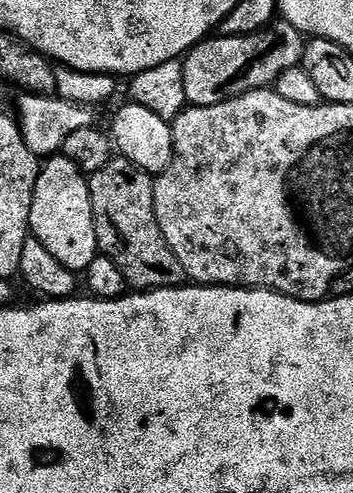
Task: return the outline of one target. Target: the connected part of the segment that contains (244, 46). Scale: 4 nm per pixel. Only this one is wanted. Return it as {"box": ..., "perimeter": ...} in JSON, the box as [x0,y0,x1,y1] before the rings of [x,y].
{"box":[182,18,305,107],"perimeter":[[[276,18],[265,25],[261,30],[244,36],[212,35],[195,45],[186,56],[182,57],[183,73],[185,74],[185,98],[190,107],[217,106],[226,100],[232,100],[234,96],[240,96],[246,92],[252,92],[258,88],[269,88],[274,85],[285,70],[298,68],[303,62],[303,45],[305,37],[296,30],[288,20]]]}

